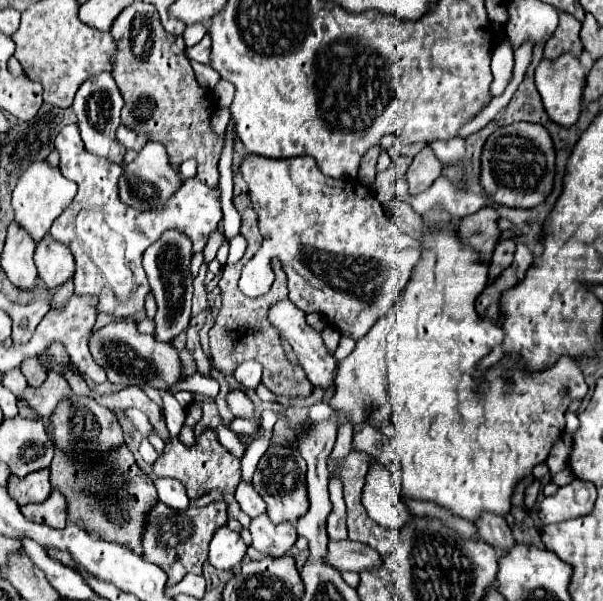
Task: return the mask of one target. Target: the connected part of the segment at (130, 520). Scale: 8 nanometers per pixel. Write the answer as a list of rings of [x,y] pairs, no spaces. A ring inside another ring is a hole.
[[[127,447],[111,453],[105,463],[101,463],[101,467],[97,463],[93,469],[87,471],[79,467],[79,461],[63,455],[61,451],[55,451],[49,471],[51,485],[67,497],[73,523],[81,521],[87,531],[97,533],[101,539],[127,543],[131,549],[135,549],[135,553],[141,555],[139,535],[143,531],[143,511],[147,511],[147,507],[157,501],[157,495],[153,481],[139,469],[133,453]]]

